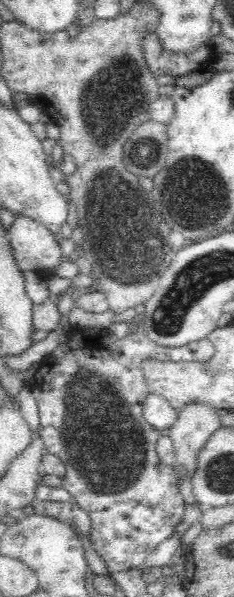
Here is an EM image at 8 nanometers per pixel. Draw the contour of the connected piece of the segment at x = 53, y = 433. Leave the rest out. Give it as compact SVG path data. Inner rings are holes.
M139 311L136 320L139 326L135 333L115 340L111 336L105 342L95 340L98 329L70 330L69 339L61 343L47 358L49 364L41 364L29 384L38 402L41 425L39 434L45 441L48 452L52 452L65 463L66 474L62 487L77 501L79 507L92 519L90 538L98 555L106 562L110 573L138 567L144 563L150 551L163 540L176 534L175 526L181 522L185 504L180 494L175 469L163 466L157 461L155 444L161 434L148 424L142 416L142 405L150 394L143 374L143 363L157 359L157 362L205 362L215 356L215 345L205 338L191 342L187 348L164 350L143 335Z

